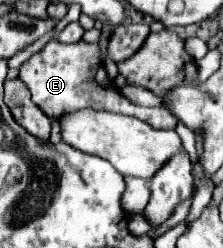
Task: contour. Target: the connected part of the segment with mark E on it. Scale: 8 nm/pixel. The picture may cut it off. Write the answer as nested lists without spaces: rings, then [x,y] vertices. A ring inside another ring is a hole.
[[[50,40],[40,52],[36,52],[30,60],[20,66],[18,78],[28,86],[32,94],[32,102],[48,116],[56,118],[70,110],[80,108],[96,108],[106,112],[116,112],[124,116],[140,118],[156,126],[158,130],[172,130],[176,128],[176,118],[166,108],[144,108],[130,102],[116,84],[110,84],[106,68],[102,64],[102,54],[98,44],[88,44],[84,40],[76,44],[62,44],[58,40]]]

